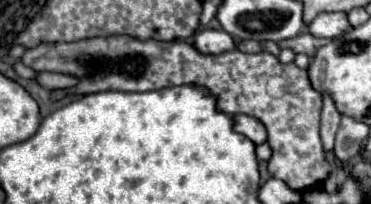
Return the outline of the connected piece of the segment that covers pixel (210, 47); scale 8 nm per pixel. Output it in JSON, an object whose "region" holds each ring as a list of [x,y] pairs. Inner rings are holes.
{"region":[[[203,29],[195,35],[195,47],[201,53],[223,53],[235,47],[233,37],[223,29]]]}

